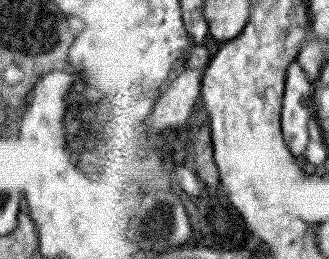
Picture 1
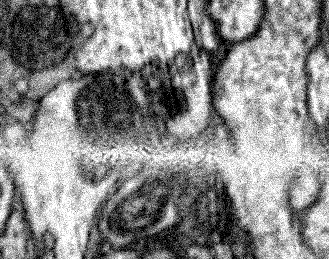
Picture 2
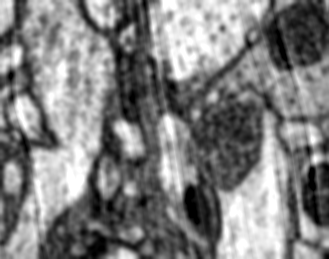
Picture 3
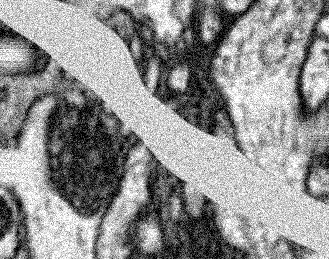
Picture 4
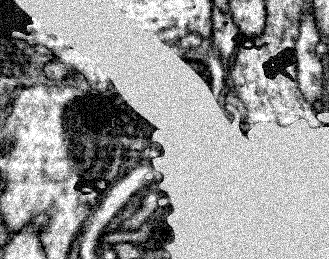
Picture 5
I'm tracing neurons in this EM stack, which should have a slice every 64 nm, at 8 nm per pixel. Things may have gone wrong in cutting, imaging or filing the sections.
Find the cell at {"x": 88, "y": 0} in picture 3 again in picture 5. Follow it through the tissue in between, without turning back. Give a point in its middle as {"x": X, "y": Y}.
{"x": 247, "y": 7}

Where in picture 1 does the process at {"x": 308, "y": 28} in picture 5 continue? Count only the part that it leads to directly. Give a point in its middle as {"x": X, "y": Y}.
{"x": 294, "y": 126}

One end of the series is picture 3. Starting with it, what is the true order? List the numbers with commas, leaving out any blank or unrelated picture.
3, 4, 1, 2, 5

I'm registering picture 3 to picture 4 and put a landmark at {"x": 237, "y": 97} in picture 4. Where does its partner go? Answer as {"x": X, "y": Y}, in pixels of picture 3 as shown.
{"x": 95, "y": 121}

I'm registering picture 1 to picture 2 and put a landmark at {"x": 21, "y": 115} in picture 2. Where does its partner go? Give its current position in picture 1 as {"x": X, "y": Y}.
{"x": 12, "y": 94}

